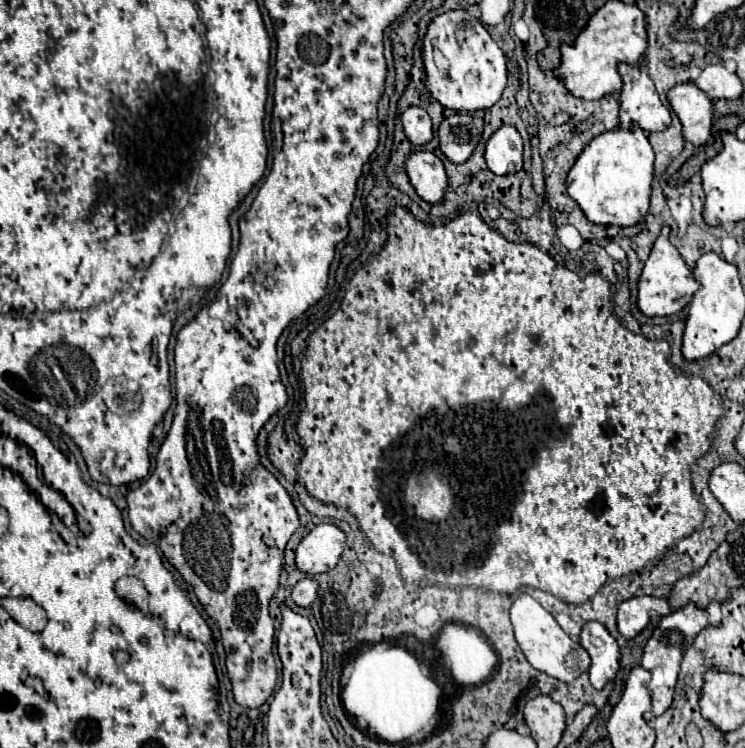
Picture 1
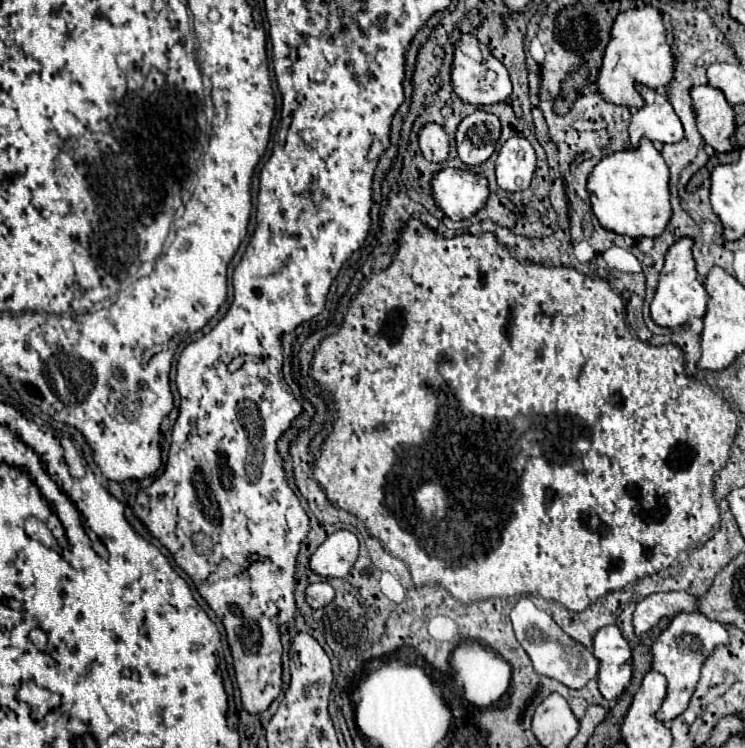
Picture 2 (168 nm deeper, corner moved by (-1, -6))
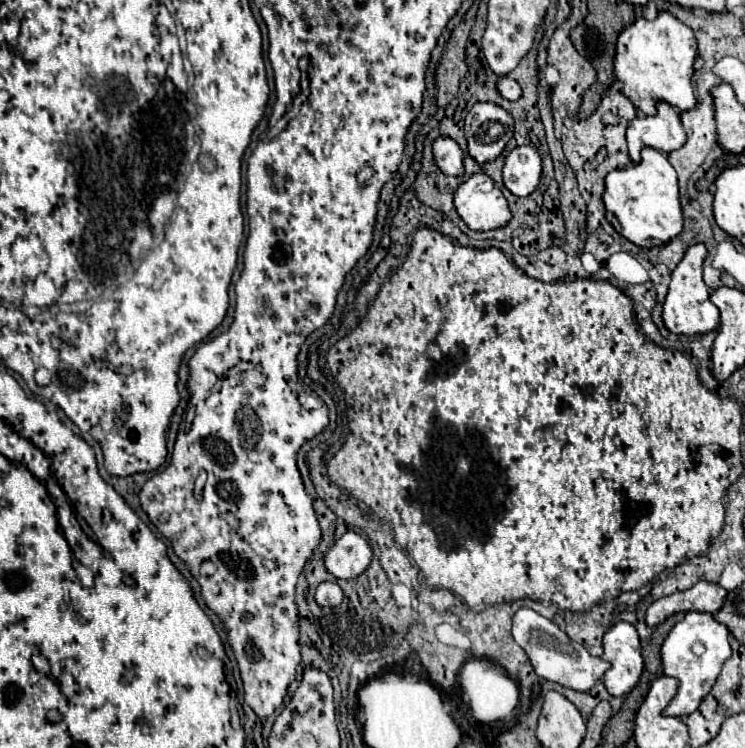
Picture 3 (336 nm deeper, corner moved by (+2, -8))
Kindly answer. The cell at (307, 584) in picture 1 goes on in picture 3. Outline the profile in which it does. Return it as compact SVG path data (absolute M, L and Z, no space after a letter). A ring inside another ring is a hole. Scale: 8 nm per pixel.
M322 582L316 590L316 604L318 606L338 606L344 594L336 582Z

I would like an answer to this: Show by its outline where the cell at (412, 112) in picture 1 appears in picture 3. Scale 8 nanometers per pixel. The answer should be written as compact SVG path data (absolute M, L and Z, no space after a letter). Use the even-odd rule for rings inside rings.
M438 136L434 140L432 152L434 152L436 166L444 174L452 174L452 176L460 176L462 174L462 170L464 170L464 166L462 166L462 150L452 138Z

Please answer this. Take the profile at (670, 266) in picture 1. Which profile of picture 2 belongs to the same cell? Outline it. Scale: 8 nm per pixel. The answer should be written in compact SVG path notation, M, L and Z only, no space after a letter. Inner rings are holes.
M681 238L677 244L673 244L669 248L669 252L665 256L665 266L661 270L657 294L651 302L651 318L659 326L675 328L675 326L687 324L689 318L693 318L693 316L697 316L697 318L705 316L709 294L707 294L705 286L697 280L697 270L695 270L695 260L693 260L691 248L693 248L693 240Z

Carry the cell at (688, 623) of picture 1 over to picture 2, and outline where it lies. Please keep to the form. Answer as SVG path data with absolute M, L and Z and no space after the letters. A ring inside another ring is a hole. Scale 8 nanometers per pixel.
M679 612L671 620L669 628L653 644L653 670L661 672L669 680L667 698L665 698L661 710L657 712L657 720L671 722L681 712L685 712L685 708L689 706L689 700L695 692L695 686L701 678L701 666L713 654L713 650L721 644L729 644L729 634L727 634L725 626L719 622L711 622L701 612Z

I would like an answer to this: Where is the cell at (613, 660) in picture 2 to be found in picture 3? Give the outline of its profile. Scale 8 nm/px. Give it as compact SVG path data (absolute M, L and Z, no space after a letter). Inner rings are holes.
M618 622L604 634L602 646L602 658L610 662L604 674L604 686L612 696L626 696L640 680L644 666L638 632L632 624Z

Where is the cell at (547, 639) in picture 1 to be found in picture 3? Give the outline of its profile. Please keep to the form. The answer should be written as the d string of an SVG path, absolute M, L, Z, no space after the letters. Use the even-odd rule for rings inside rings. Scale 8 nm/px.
M522 606L512 618L512 636L524 648L524 652L528 654L534 672L540 678L556 682L564 688L586 692L598 680L602 680L604 672L610 668L610 664L606 660L590 656L588 650L582 644L570 640L568 634L562 632L552 620L540 616L538 612L534 612L532 608L526 608L526 606Z

